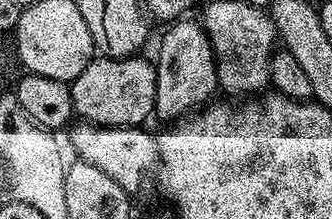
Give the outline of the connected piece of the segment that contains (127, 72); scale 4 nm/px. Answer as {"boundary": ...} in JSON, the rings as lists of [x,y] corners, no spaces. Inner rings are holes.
{"boundary":[[[95,57],[70,84],[70,96],[75,112],[83,120],[99,127],[138,127],[149,115],[155,114],[156,77],[155,64],[143,57],[112,59]]]}

